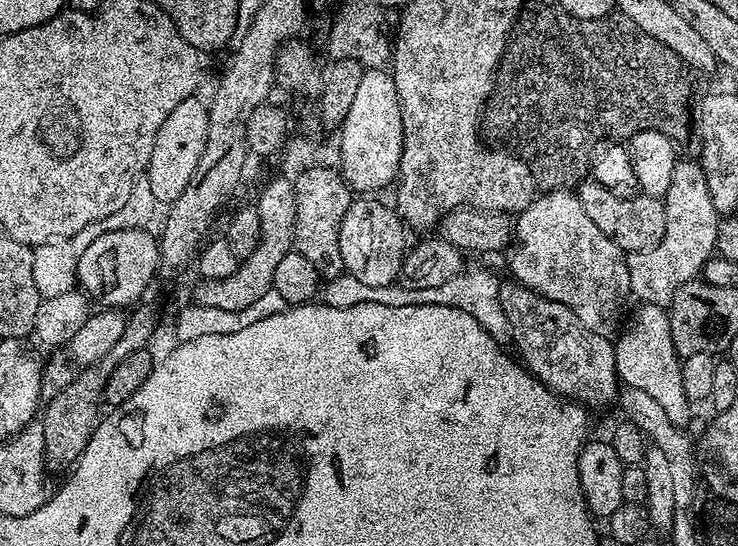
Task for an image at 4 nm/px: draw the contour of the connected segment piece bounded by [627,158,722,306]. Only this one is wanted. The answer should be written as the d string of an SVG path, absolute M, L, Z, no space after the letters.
M677 159L674 166L674 175L670 178L670 187L663 196L666 210L666 234L650 250L627 253L629 266L629 286L631 295L637 301L645 304L659 304L667 306L672 303L678 289L701 275L706 263L716 251L716 235L721 222L720 213L714 210L714 202L710 202L710 189L706 187L706 174L702 166L695 159Z

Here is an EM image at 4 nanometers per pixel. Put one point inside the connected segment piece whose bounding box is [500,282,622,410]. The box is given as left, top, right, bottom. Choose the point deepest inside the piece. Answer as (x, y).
(577, 364)

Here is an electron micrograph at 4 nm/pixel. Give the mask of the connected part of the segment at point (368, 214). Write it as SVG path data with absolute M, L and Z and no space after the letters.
M356 198L346 210L346 214L340 220L340 233L338 234L338 246L342 250L342 262L344 263L345 273L358 278L369 286L388 286L397 283L400 267L403 265L406 253L404 246L404 232L406 225L399 215L391 207L388 208L380 198Z

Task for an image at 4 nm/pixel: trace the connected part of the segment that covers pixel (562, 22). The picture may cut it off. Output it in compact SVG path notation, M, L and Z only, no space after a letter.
M532 2L525 3L524 7L520 9L520 15L512 27L509 28L507 32L504 33L503 44L500 47L500 54L496 58L496 63L492 66L491 79L489 81L488 92L484 94L484 98L480 99L479 111L476 112L476 129L473 135L476 135L476 144L480 144L480 148L484 148L487 152L499 153L503 156L512 157L512 160L516 160L518 164L522 164L525 171L528 172L530 191L529 191L529 201L534 203L537 198L541 195L550 193L554 190L565 190L571 189L573 186L579 185L580 181L585 179L589 175L590 165L588 162L588 156L592 152L592 145L598 140L605 138L611 138L617 142L628 142L634 134L639 132L645 132L646 130L654 130L655 132L661 132L666 134L674 142L681 142L688 135L693 135L694 132L694 100L692 104L692 76L694 76L693 69L688 67L686 61L682 58L678 58L678 54L674 54L674 50L670 50L670 46L662 46L662 42L658 42L654 38L650 38L650 34L646 34L646 30L642 30L638 26L634 26L634 22L630 22L630 18L619 14L611 14L602 17L600 20L579 20L578 17L572 17L566 10L560 8L555 3L551 4L532 4Z

